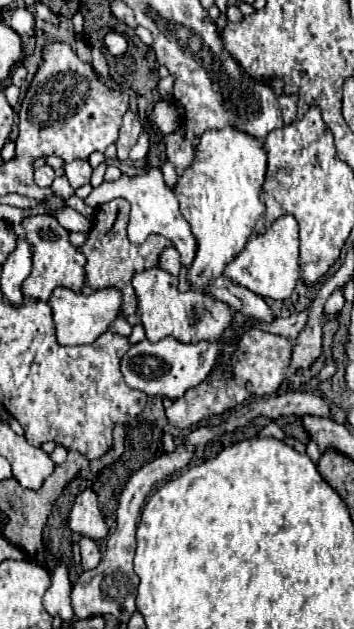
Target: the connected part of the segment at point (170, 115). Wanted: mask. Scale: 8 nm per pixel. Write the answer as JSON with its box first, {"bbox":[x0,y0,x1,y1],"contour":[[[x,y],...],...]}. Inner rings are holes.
{"bbox":[153,101,179,135],"contour":[[[159,101],[153,109],[153,117],[163,135],[169,135],[169,133],[177,131],[177,127],[179,127],[179,115],[171,101]]]}

